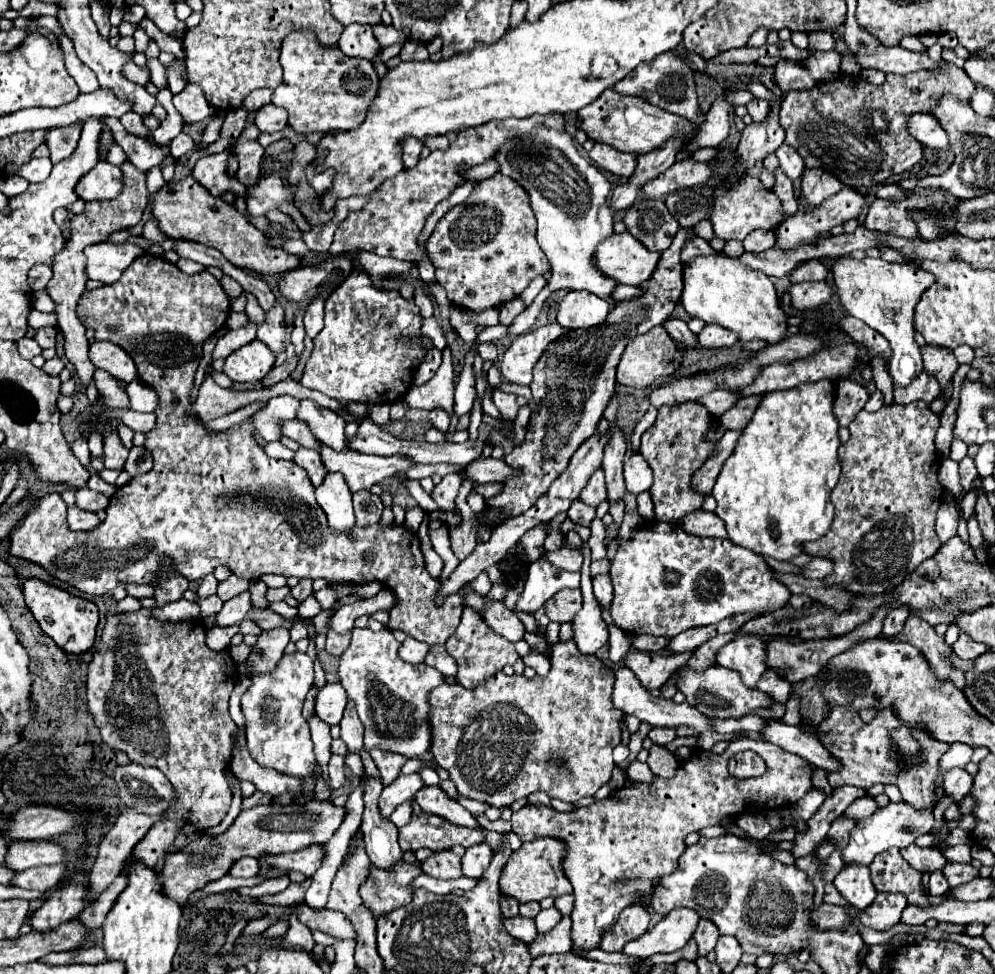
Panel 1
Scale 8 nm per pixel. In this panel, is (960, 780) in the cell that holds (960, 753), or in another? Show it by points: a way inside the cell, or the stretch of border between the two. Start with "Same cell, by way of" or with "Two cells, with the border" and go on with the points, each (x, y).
Two cells, with the border (945, 796), (942, 787), (942, 779), (944, 773), (951, 770), (951, 768), (956, 767), (965, 769)

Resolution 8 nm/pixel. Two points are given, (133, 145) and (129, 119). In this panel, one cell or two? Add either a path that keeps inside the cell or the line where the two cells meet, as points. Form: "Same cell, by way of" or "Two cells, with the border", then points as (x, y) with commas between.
Two cells, with the border (119, 118), (119, 122), (121, 122), (123, 128), (125, 128), (126, 133), (131, 133), (135, 136), (140, 137), (149, 136)

